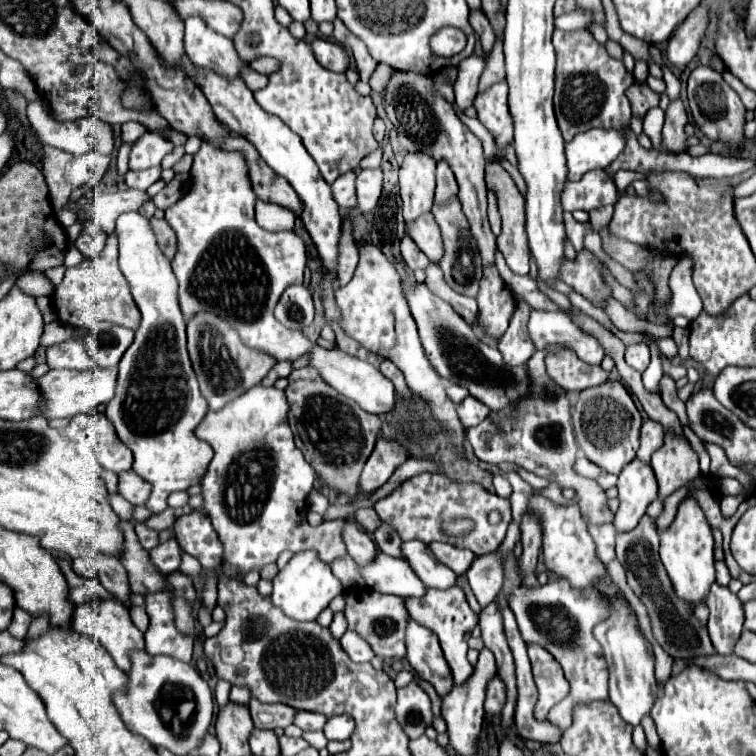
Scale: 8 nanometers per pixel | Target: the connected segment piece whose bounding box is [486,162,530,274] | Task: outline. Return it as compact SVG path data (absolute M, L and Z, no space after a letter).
M490 162L486 164L486 184L488 182L492 182L492 190L496 190L500 216L502 216L502 234L496 242L498 250L502 252L502 256L512 272L528 274L530 272L530 254L528 254L528 242L526 242L526 234L524 234L524 196L516 188L510 174L502 166L492 166Z

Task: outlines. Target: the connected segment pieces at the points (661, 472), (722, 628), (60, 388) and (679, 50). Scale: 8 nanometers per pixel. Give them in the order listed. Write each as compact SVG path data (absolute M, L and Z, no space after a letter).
M668 434L664 446L652 456L652 470L658 480L658 498L664 500L692 480L700 472L700 466L690 442Z
M720 584L712 586L712 594L708 596L708 632L712 644L718 654L732 654L736 640L742 634L744 610L740 598Z
M92 368L92 370L50 370L42 378L36 378L40 394L44 398L44 416L46 418L72 418L82 412L92 412L98 404L108 404L114 398L118 382L118 372L110 368Z
M698 6L696 10L692 10L692 14L682 22L682 26L672 34L668 42L666 60L672 68L684 68L694 58L706 26L708 26L706 10Z

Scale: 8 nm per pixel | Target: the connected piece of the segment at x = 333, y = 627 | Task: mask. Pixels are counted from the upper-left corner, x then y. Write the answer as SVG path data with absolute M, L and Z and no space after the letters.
M338 612L338 614L334 614L334 620L330 624L330 634L340 640L344 632L346 632L346 618L344 618L342 612Z

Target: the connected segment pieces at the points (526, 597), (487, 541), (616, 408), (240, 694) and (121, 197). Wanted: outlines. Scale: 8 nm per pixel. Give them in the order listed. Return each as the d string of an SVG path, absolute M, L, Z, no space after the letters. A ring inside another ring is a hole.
M562 576L550 578L544 586L524 586L512 588L508 604L518 620L522 638L528 644L538 644L546 648L562 666L566 680L570 682L570 694L566 700L556 704L548 718L558 730L568 730L572 726L572 706L580 702L608 700L608 664L604 660L604 650L594 638L594 626L608 620L610 606L596 588L574 588Z
M418 474L412 476L408 480L404 480L396 492L388 494L386 498L378 500L374 504L376 514L382 518L382 522L388 522L388 526L396 526L396 532L400 534L400 538L416 538L422 542L432 542L432 540L440 540L440 542L452 542L454 546L460 548L470 548L476 556L494 552L498 548L498 544L504 540L506 536L506 528L512 520L512 512L510 512L510 502L486 492L486 488L482 488L476 482L468 482L468 484L460 484L460 482L452 482L446 476L440 474ZM492 510L498 510L502 520L494 526L488 522L488 514ZM462 518L470 518L472 520L472 530L470 534L466 534L464 538L456 538L456 536L446 536L442 532L442 524L444 522L454 522L454 520L462 520Z
M614 380L614 382L600 384L596 388L582 390L574 404L572 422L582 452L596 466L604 468L610 474L620 474L620 470L634 460L638 450L638 434L640 434L642 418L622 382ZM616 424L624 424L624 428L618 432Z
M232 686L230 700L240 702L240 704L248 704L248 700L250 700L250 688L248 686Z
M140 190L96 194L88 214L98 226L102 226L102 230L106 234L110 234L114 230L114 222L118 218L118 214L128 212L128 210L138 210L142 206L142 202L146 202L146 200L148 200L146 192L140 192Z

